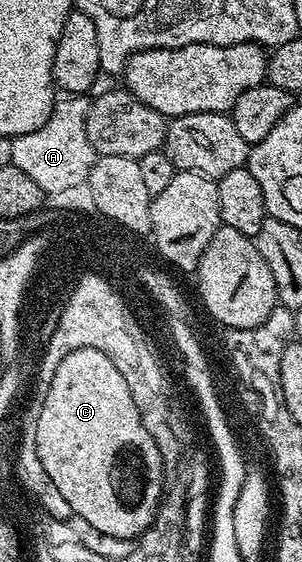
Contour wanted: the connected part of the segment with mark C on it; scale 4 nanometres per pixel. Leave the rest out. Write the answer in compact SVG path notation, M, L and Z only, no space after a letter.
M81 348L68 353L68 357L60 362L40 411L36 449L45 472L59 489L69 510L98 529L100 535L110 535L115 541L130 541L149 529L155 521L164 496L161 451L142 424L122 371L104 352Z

